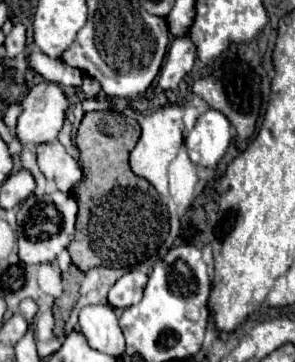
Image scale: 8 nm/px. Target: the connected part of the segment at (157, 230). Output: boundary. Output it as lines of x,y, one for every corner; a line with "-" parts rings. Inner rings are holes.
88,112
76,134
84,180
76,188
80,210
76,220
76,236
68,246
68,252
72,262
82,272
96,266
132,268
154,256
170,230
166,204
160,200
154,186
136,176
128,164
128,154
140,138
140,124
134,118
128,118
124,130
124,116
112,114
118,112

